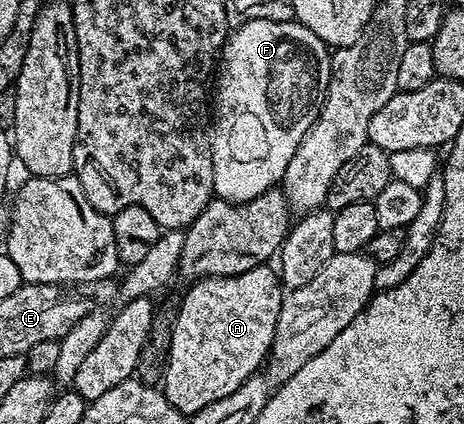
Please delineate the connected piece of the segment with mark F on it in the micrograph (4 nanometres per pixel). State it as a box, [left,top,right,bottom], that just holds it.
[211,18,330,204]

